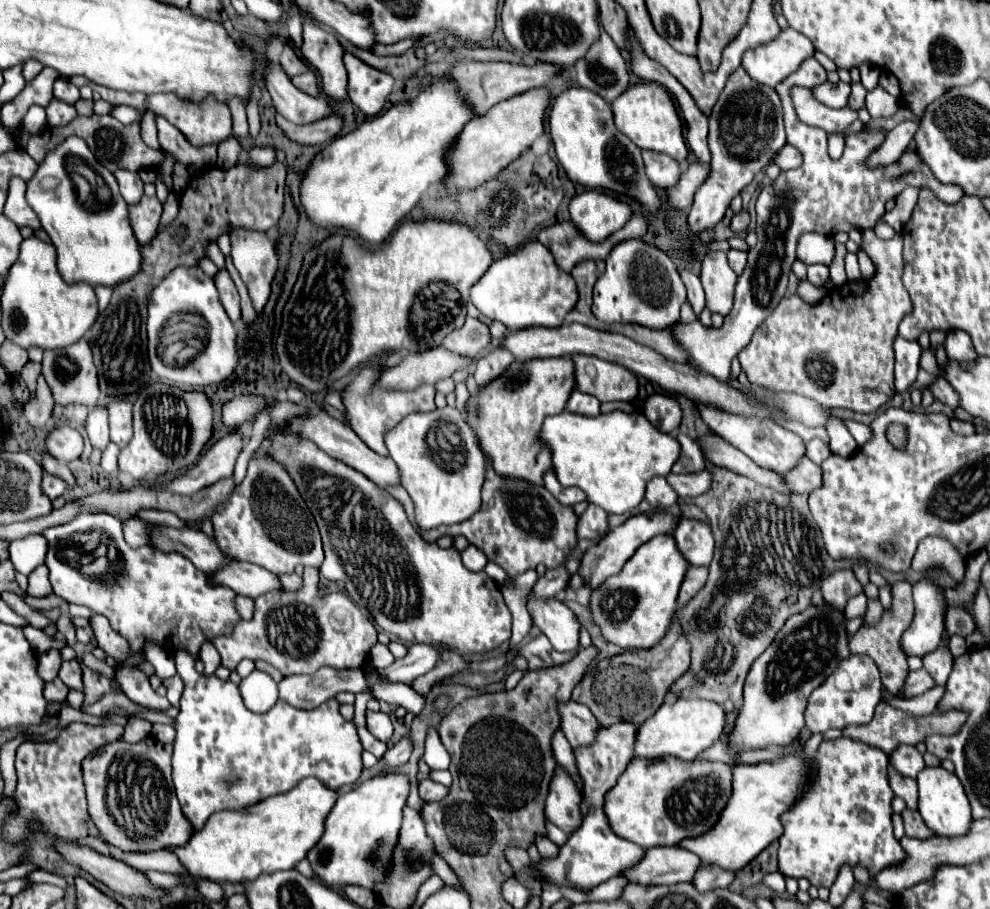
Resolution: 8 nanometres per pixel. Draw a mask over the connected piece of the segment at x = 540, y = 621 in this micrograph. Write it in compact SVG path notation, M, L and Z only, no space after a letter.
M526 595L526 609L534 621L534 625L550 639L556 651L576 651L578 649L578 629L580 623L576 615L556 599L546 599L532 595L528 601Z

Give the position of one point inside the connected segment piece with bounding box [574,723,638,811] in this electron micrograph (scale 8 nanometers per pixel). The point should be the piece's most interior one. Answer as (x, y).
(600, 766)

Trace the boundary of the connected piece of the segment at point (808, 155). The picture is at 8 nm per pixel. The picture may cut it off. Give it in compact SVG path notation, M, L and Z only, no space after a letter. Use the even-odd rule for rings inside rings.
M812 57L804 61L804 67L800 67L800 71L792 73L788 79L776 85L776 91L784 107L784 125L786 125L786 137L788 137L786 141L788 145L796 147L802 153L804 161L796 169L782 171L778 179L762 187L758 195L758 201L756 201L758 243L754 249L748 251L748 265L738 277L734 307L730 315L724 317L724 325L720 329L704 329L700 321L694 321L694 323L676 323L672 327L676 339L686 349L686 353L692 355L692 363L698 369L714 375L716 379L724 383L730 383L740 393L750 397L754 393L742 387L736 377L730 377L730 363L750 343L756 327L776 309L776 305L784 297L790 267L796 259L796 243L802 233L814 231L814 233L830 237L830 235L836 235L838 231L848 233L852 229L860 229L860 231L874 229L874 223L884 213L886 201L898 197L906 185L928 187L944 203L956 203L964 195L960 185L940 183L914 149L906 149L900 155L900 159L890 165L868 167L866 161L870 153L882 145L888 133L886 129L880 129L880 127L864 127L860 133L848 135L844 155L838 161L830 159L826 151L824 131L802 123L796 117L792 97L790 97L792 87L816 87L820 83L826 83L826 71ZM774 257L776 257L776 267L774 267Z

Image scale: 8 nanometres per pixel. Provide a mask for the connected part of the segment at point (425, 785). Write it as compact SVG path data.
M424 779L420 781L420 797L422 801L430 803L430 801L442 801L448 795L448 787L434 783L432 779Z

